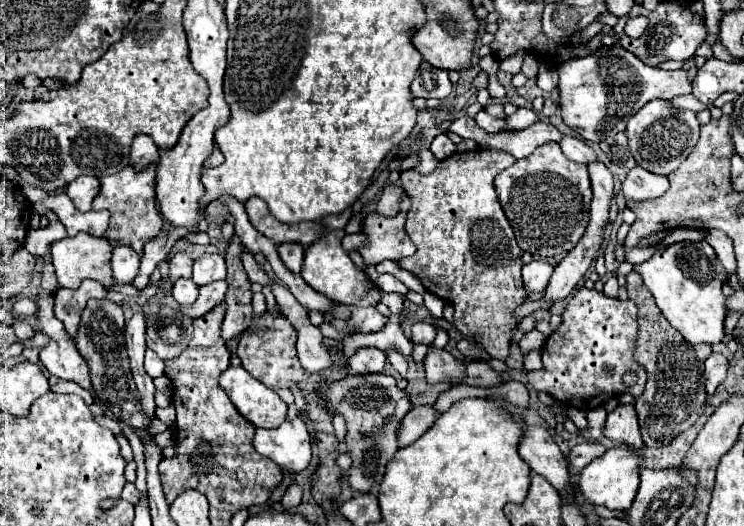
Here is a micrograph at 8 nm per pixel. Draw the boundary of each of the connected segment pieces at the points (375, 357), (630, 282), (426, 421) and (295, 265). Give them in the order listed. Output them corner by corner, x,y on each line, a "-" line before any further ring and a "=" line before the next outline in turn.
362,347
348,361
350,361
352,373
356,373
356,375
362,375
362,373
378,373
378,371
384,369
386,355
380,349
=
632,271
626,277
626,289
630,299
638,307
638,341
634,349
634,359
646,369
648,381
640,397
636,397
636,413
642,429
642,439
646,447
664,447
676,435
686,431
702,415
706,407
706,389
704,389
704,361
712,353
712,345
692,345
680,331
676,331
668,319
662,317
660,309
654,303
652,293
644,285
640,273
=
430,405
412,407
404,415
404,421
400,423
398,447
408,447
410,443
414,443
418,437
424,435
424,431
428,431
432,427
434,421
436,421
436,411
=
284,243
278,247
280,259
292,273
300,273
302,259
304,259
304,247
300,243

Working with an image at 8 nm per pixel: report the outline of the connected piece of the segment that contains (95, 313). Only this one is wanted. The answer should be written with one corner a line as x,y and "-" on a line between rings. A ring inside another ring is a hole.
90,299
86,309
82,311
82,321
78,327
76,347
80,355
88,361
92,373
92,385
98,399
106,405
106,409
120,421
126,421
134,429
144,429
152,419
144,417
140,409
140,401
136,401
136,383
132,381
132,371
124,347
124,313
122,307
108,299

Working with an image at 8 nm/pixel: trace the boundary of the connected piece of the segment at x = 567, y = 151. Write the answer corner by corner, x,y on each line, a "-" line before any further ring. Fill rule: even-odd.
564,135
562,141
560,141
560,147
562,147
562,153
576,161
576,163
592,163
592,161
598,161
598,155
594,153
594,149
590,145
586,145
584,141
572,137
572,135

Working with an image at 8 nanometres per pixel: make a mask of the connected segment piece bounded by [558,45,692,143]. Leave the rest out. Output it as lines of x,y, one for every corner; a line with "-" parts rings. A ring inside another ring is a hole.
620,45
598,47
590,57
562,63
560,75
560,113
564,123
582,135
586,141
600,143
610,135
622,133
628,119
652,99
674,99
678,95
692,93
692,81
688,77
688,65
678,71
662,71
648,67

